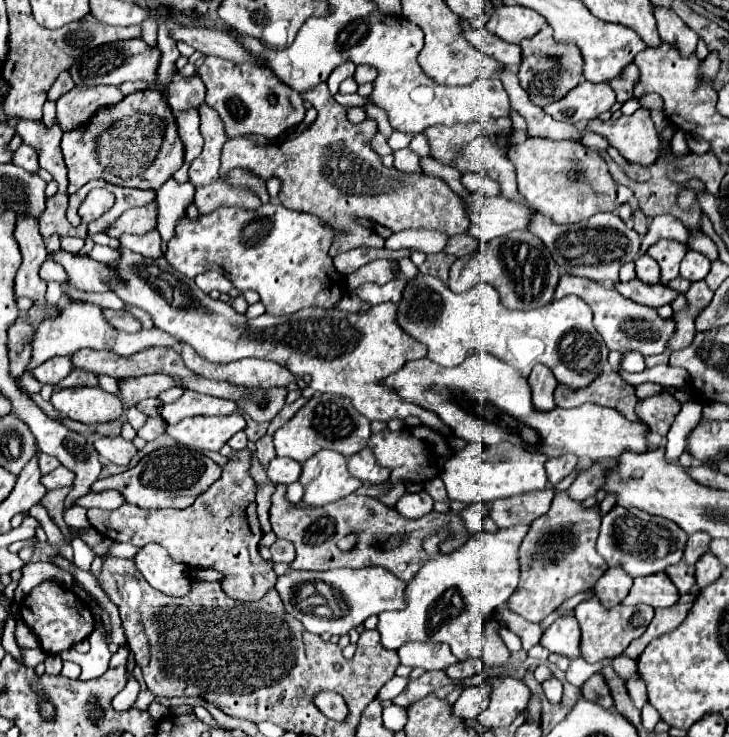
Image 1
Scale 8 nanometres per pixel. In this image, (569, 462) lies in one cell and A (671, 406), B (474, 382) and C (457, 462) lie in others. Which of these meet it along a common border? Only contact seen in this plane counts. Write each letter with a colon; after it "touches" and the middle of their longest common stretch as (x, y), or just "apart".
A: apart
B: touches (565, 454)
C: touches (546, 471)

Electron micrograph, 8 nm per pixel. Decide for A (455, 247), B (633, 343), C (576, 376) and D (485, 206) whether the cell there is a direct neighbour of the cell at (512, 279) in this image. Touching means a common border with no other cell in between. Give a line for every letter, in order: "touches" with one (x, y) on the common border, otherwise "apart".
A: touches (472, 253)
B: touches (556, 285)
C: touches (499, 296)
D: touches (505, 234)

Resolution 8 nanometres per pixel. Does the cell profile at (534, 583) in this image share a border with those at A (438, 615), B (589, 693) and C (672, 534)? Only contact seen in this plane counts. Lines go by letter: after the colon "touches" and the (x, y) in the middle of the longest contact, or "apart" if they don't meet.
A: touches (518, 563)
B: apart
C: touches (595, 544)

